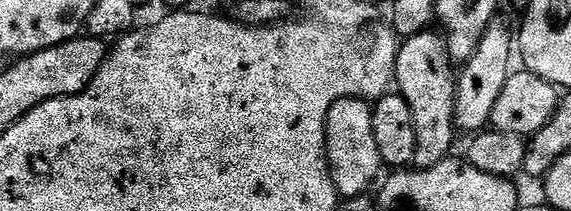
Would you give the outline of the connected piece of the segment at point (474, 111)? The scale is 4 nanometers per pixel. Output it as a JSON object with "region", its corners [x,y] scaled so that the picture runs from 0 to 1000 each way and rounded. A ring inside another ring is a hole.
{"region":[[[867,85],[855,123],[848,180],[841,180],[841,218],[834,218],[834,256],[800,346],[802,427],[795,507],[795,597],[804,630],[835,635],[860,602],[862,517],[869,507],[869,464],[876,464],[883,427],[883,389],[890,389],[897,336],[897,299],[904,284],[904,171],[879,85]]]}

